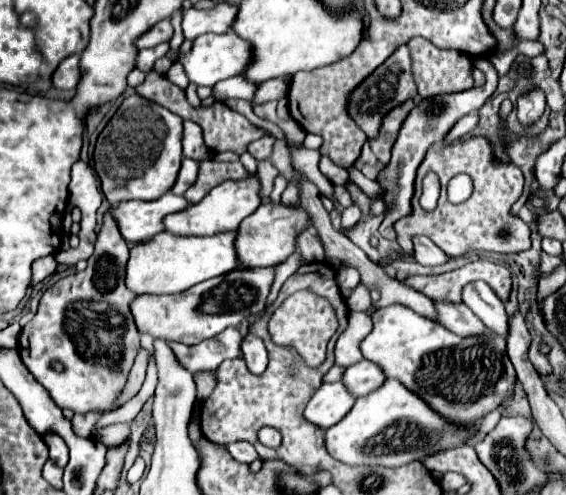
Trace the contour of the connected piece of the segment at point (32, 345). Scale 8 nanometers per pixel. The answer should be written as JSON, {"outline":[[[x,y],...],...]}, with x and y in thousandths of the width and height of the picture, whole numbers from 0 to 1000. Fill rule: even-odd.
{"outline":[[[189,426],[154,543],[125,552],[90,576],[76,592],[62,640],[37,669],[37,729],[108,826],[125,826],[129,834],[203,830],[203,810],[224,774],[224,754],[246,709],[246,669],[228,624],[242,592],[231,592],[221,576],[224,523],[228,499],[210,471],[203,438]],[[143,608],[150,608],[154,620],[147,632],[133,624]],[[90,729],[108,729],[115,749],[94,749]]]}

